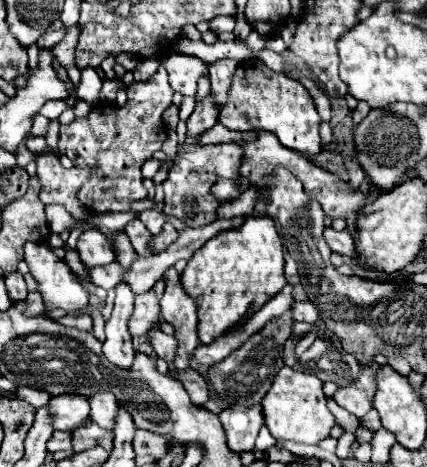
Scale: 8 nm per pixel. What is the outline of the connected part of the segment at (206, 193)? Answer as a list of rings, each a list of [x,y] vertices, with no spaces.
[[[218,143],[218,145],[196,145],[178,155],[176,163],[168,171],[168,179],[162,183],[166,201],[164,213],[182,219],[188,227],[202,227],[216,219],[216,199],[210,197],[210,185],[216,179],[232,179],[242,181],[240,169],[240,145],[236,143]]]

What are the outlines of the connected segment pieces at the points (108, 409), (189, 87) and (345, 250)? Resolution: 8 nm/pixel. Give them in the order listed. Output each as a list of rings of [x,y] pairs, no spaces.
[[[104,391],[104,393],[96,393],[90,397],[90,419],[94,423],[98,423],[102,429],[108,429],[112,431],[114,429],[114,419],[116,419],[116,413],[118,413],[118,403],[116,403],[116,397],[112,397],[112,393]]]
[[[170,53],[164,59],[164,67],[168,71],[172,89],[182,95],[196,95],[198,79],[208,73],[208,63],[182,53]]]
[[[326,229],[324,237],[330,243],[332,251],[336,251],[336,253],[346,257],[346,263],[354,263],[356,261],[356,257],[354,257],[356,255],[356,243],[352,241],[352,237],[346,231],[336,233],[334,229]]]

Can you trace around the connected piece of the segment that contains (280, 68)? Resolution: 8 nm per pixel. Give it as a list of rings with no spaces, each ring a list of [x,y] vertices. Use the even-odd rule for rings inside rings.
[[[264,48],[260,54],[259,59],[266,64],[270,69],[278,73],[284,73],[284,59],[280,54]]]

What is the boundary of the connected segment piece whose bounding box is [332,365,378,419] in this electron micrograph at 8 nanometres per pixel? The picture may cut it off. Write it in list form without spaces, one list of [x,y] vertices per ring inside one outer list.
[[[372,365],[372,369],[370,367],[366,367],[366,369],[368,371],[364,371],[360,379],[352,381],[348,387],[340,387],[336,391],[336,395],[332,397],[340,407],[350,411],[358,419],[362,419],[370,411],[372,397],[376,393],[376,369],[378,369],[378,365]]]

